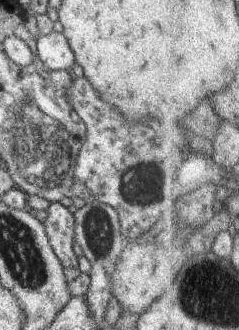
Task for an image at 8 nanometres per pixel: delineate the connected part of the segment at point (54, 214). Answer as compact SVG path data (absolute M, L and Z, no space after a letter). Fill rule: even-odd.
M60 202L50 203L47 208L44 227L54 253L62 262L63 267L78 268L78 256L74 253L75 219L73 209L66 208Z

